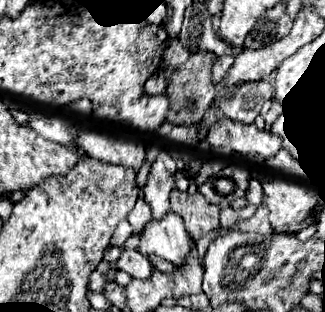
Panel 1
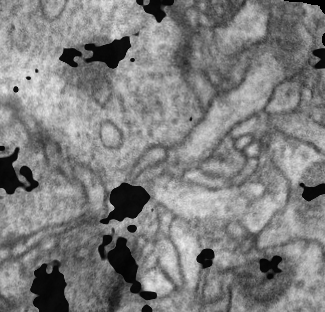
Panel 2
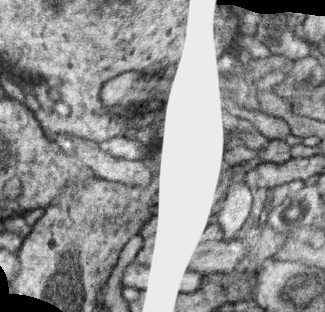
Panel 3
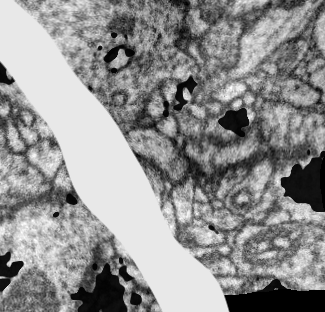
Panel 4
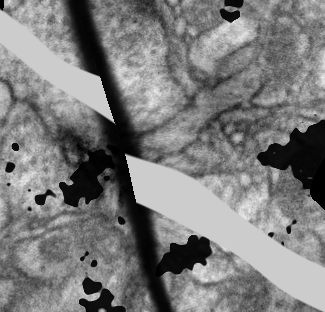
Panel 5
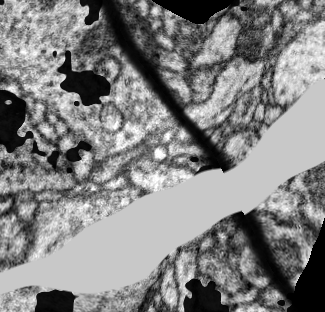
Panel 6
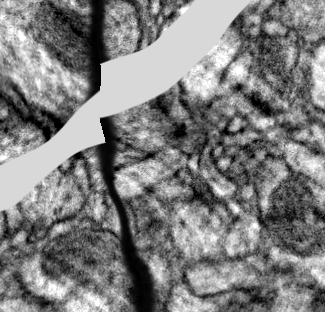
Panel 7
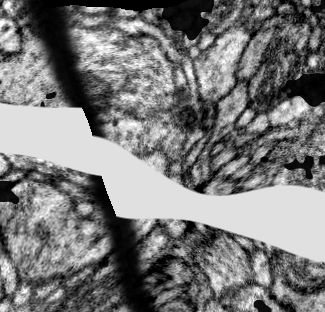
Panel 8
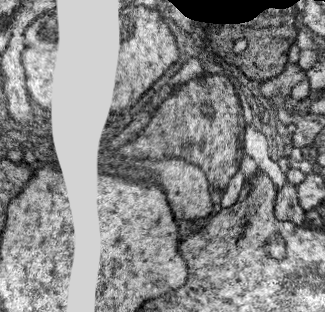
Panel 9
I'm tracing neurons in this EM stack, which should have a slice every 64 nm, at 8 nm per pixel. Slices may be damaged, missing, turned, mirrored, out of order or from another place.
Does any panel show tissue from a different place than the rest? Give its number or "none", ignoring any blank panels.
9

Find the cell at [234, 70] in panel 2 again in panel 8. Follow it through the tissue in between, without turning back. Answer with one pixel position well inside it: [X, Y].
[252, 55]

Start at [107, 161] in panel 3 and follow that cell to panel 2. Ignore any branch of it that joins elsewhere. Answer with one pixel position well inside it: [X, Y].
[186, 202]

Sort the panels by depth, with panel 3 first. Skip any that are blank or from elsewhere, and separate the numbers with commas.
3, 1, 4, 6, 2, 5, 7, 8

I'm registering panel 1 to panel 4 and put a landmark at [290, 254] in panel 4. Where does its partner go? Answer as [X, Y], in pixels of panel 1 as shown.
[261, 270]

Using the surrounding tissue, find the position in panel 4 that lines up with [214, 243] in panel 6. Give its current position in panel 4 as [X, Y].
[205, 197]

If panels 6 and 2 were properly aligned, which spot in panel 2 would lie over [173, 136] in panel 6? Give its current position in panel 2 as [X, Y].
[182, 151]

